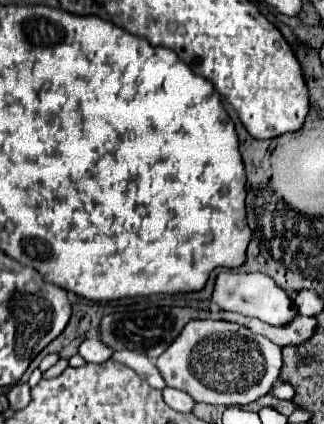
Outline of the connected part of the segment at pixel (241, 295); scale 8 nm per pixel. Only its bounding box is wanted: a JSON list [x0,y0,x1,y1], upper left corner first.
[213,273,297,325]

